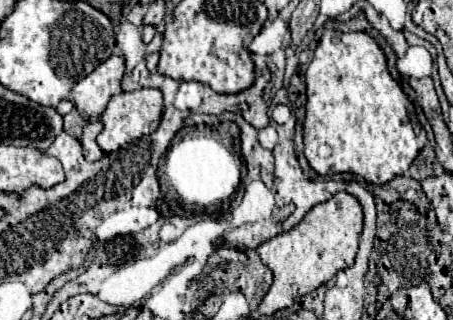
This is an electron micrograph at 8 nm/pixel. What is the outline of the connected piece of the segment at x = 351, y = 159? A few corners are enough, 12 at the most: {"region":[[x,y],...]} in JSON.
{"region":[[325,30],[305,158],[385,184],[425,146],[379,44]]}

